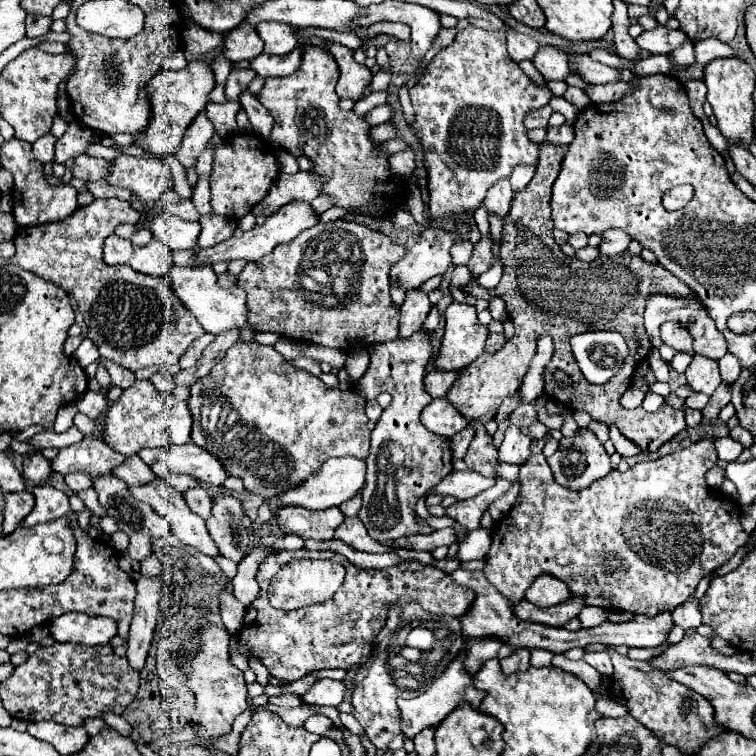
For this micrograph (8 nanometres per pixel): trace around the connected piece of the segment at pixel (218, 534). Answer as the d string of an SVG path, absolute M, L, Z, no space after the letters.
M221 488L213 498L211 516L207 518L207 530L215 540L219 552L235 564L239 564L247 554L251 540L249 530L243 526L243 518L243 502L231 496L229 490Z

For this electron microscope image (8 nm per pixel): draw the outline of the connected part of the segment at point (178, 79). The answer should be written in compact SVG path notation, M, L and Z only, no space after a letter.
M191 60L183 70L161 70L155 74L151 84L147 86L149 102L151 102L151 122L145 132L135 136L135 144L147 152L173 156L183 140L187 126L195 120L199 112L205 110L209 102L209 94L215 88L215 78L209 62Z

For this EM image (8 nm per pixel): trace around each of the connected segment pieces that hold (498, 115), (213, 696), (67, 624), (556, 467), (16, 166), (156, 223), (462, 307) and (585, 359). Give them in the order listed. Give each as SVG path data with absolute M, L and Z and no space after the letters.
M475 26L461 30L453 44L443 48L429 64L425 76L409 90L411 104L415 108L415 120L409 126L411 134L417 136L423 162L427 168L427 188L429 188L429 218L431 220L451 220L453 230L445 228L425 228L415 242L415 246L391 268L391 278L399 278L403 290L417 288L425 280L437 274L445 274L451 264L451 246L459 240L469 240L469 216L485 202L487 190L503 178L513 174L515 166L527 164L535 166L539 158L539 144L527 138L527 128L523 118L527 112L541 108L551 98L549 88L535 86L507 54L507 42L503 32L487 32Z
M206 624L199 630L201 648L197 656L191 660L191 674L187 676L189 690L195 692L197 708L193 714L193 722L201 726L201 736L221 736L231 732L233 720L249 708L247 700L247 684L243 680L243 672L231 664L229 660L230 635L223 625Z
M69 612L51 622L51 636L55 638L55 642L99 646L99 644L109 644L109 640L115 634L117 634L115 620L103 616Z
M587 428L575 438L561 438L559 450L549 456L547 462L553 478L569 490L583 490L613 472L609 454Z
M11 138L9 142L3 144L1 148L1 164L7 168L13 178L13 216L17 226L35 226L35 224L47 224L47 222L57 222L67 216L71 216L77 210L77 190L73 186L51 186L45 180L43 174L43 164L33 156L31 144Z
M171 214L155 216L153 220L147 222L147 228L153 232L153 238L157 242L163 242L171 250L195 248L197 236L201 232L199 222L185 222L179 216Z
M451 302L445 310L445 336L441 340L435 368L461 370L481 356L487 340L487 326L477 320L475 306Z
M583 332L571 336L569 344L583 376L591 384L605 384L619 372L629 354L619 332Z

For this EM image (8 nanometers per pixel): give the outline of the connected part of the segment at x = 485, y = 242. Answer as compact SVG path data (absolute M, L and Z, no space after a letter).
M481 238L481 242L473 250L473 256L471 256L467 268L469 268L471 276L477 278L497 262L499 262L499 258L493 254L493 242L489 238Z

